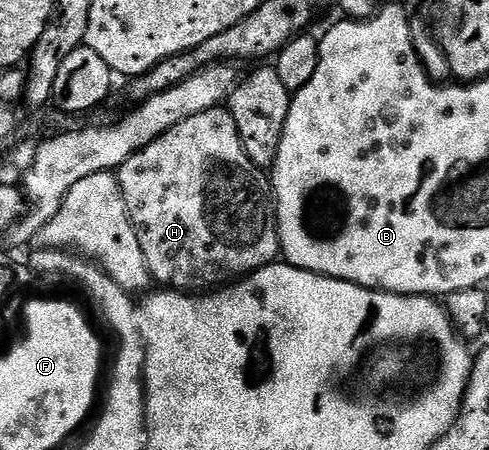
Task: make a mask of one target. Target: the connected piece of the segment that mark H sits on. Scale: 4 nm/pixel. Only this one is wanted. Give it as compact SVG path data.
M219 108L200 112L200 116L188 116L188 120L180 120L176 128L164 132L164 136L148 144L140 152L136 152L123 166L116 171L120 192L127 205L127 214L134 225L136 236L139 237L141 251L147 261L148 272L159 287L169 288L179 292L210 292L221 288L243 276L253 274L263 266L271 265L279 257L280 243L278 241L278 215L272 193L272 182L267 171L261 170L252 160L248 160L248 152L244 152L244 144L240 132L236 128L236 120L229 109Z

